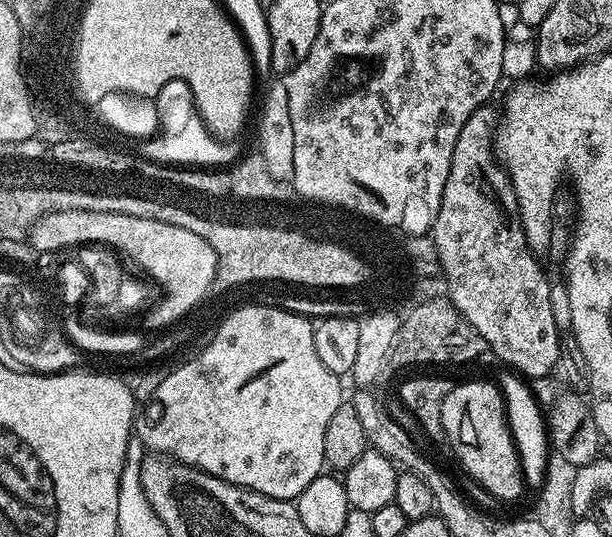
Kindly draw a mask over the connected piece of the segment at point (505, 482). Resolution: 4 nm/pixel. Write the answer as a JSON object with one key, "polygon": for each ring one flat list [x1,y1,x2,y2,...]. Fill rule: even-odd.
{"polygon":[[494,381,463,382,452,385,449,396,445,396,445,405,441,407,441,424,446,441,451,441,455,454,467,474,479,486,484,486,495,498,503,502,515,502,525,491,525,469,523,460,518,456,518,449,507,423,507,408,504,406,503,393]]}

